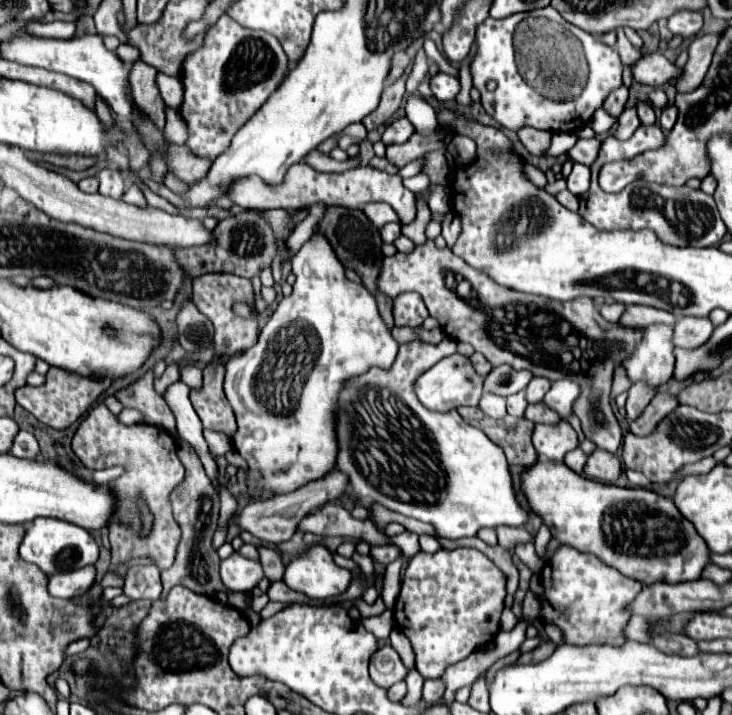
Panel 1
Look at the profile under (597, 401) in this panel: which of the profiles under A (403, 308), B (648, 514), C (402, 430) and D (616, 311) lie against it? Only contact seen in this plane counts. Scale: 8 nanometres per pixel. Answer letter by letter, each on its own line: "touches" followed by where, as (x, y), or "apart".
A: touches (419, 295)
B: apart
C: touches (452, 338)
D: touches (604, 317)

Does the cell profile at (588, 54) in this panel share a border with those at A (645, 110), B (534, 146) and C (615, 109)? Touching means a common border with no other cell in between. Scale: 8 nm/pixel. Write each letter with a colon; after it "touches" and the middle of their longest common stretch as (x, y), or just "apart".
A: apart
B: touches (535, 128)
C: touches (610, 93)

